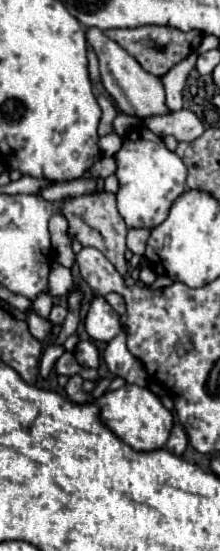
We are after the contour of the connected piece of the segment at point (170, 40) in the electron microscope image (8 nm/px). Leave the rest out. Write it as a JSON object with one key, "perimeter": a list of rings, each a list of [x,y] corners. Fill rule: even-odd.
{"perimeter":[[[141,26],[141,28],[125,28],[125,30],[105,30],[103,32],[107,38],[117,42],[123,50],[127,50],[147,72],[155,76],[165,76],[175,64],[185,60],[189,54],[195,52],[195,48],[201,44],[203,32],[191,30],[191,32],[181,32],[175,28],[167,26]]]}

